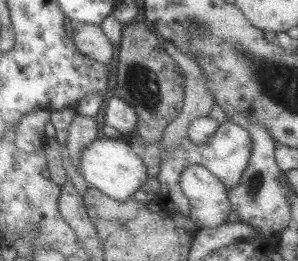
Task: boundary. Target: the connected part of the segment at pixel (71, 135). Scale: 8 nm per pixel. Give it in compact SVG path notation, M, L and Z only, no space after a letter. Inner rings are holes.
M76 114L68 128L66 148L73 166L78 169L78 158L82 149L97 137L97 121L94 117Z

